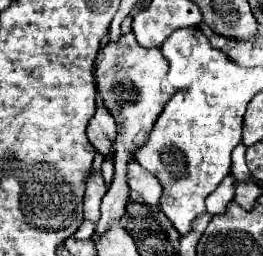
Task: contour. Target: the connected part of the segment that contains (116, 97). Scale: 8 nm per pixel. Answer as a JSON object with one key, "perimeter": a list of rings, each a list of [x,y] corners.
{"perimeter":[[[132,34],[122,36],[118,42],[108,42],[100,52],[100,62],[96,64],[96,84],[98,92],[104,100],[104,106],[116,120],[118,136],[114,142],[114,180],[106,196],[102,198],[102,216],[96,224],[94,238],[108,232],[114,220],[124,216],[126,202],[130,200],[130,186],[128,186],[128,164],[134,158],[136,150],[146,142],[148,132],[152,130],[156,118],[160,116],[164,104],[172,98],[174,90],[168,92],[166,88],[166,74],[168,62],[160,54],[160,50],[146,50],[142,48]]]}

